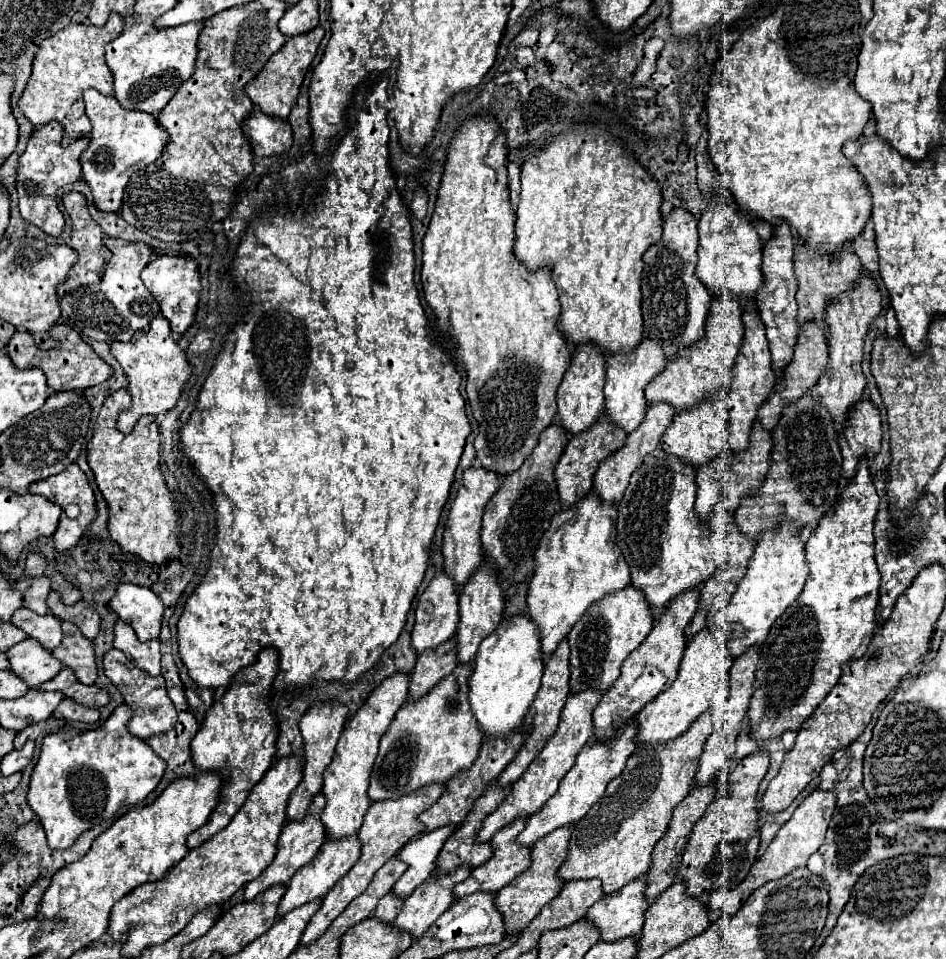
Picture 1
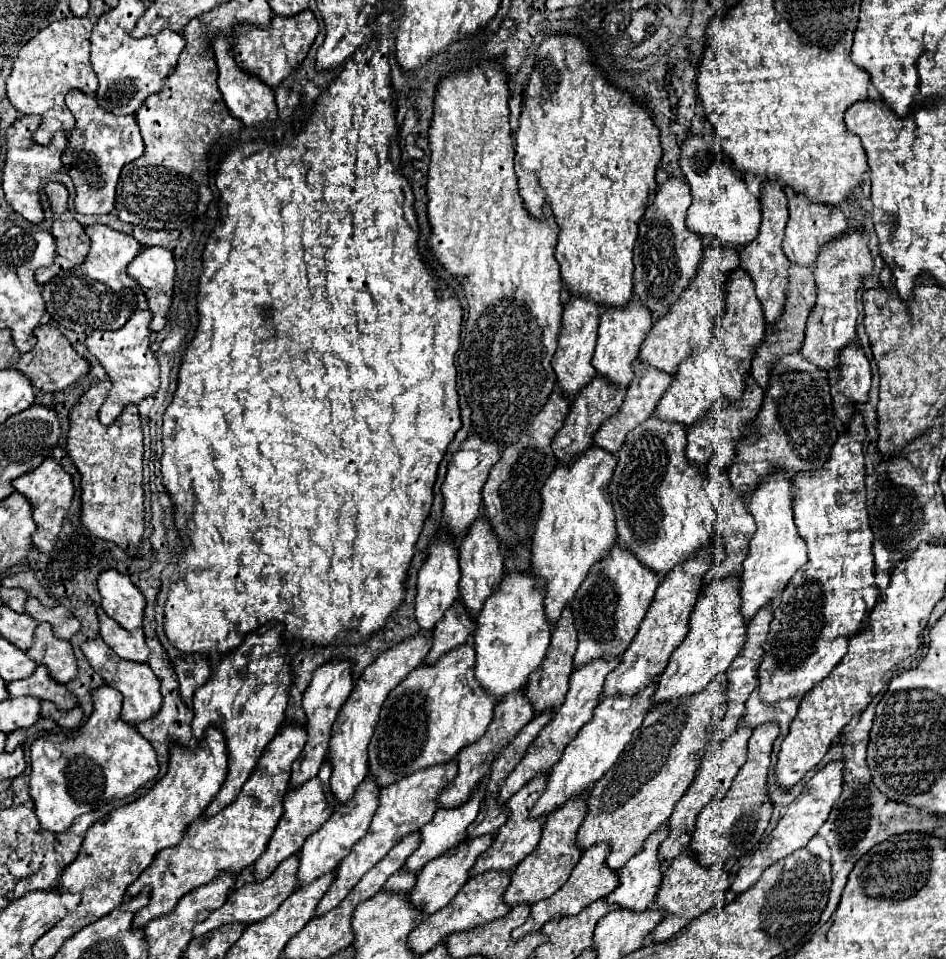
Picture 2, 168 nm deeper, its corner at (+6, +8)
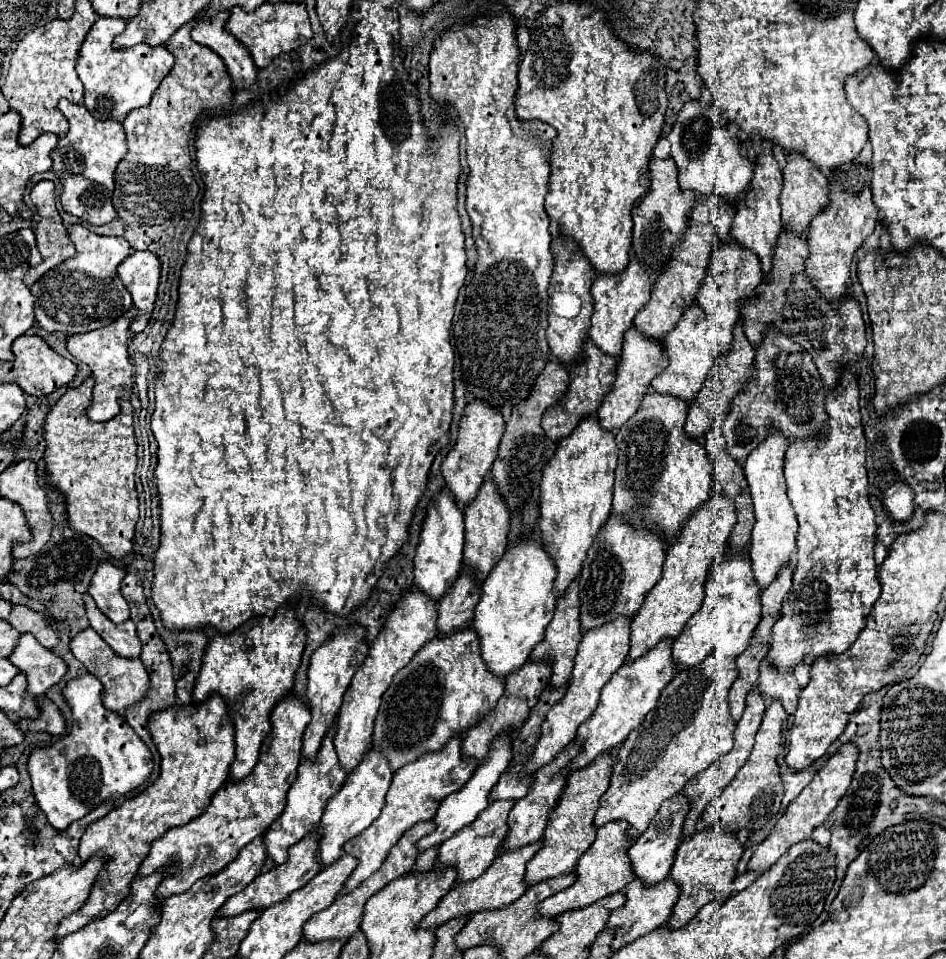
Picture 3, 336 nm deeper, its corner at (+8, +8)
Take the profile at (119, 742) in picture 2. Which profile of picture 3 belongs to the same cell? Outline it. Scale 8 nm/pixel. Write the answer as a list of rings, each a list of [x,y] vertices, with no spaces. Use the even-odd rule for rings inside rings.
[[[91,673],[71,679],[63,687],[63,697],[73,715],[71,731],[47,749],[35,749],[29,757],[29,777],[33,795],[47,815],[47,821],[63,831],[107,799],[119,799],[147,781],[153,769],[149,747],[133,735],[129,723],[119,713],[109,711],[101,701],[101,681]]]

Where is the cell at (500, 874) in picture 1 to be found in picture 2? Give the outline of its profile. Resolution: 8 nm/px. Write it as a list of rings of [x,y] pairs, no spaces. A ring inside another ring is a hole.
[[[537,775],[531,783],[527,783],[523,789],[519,789],[505,805],[509,809],[507,813],[507,821],[505,825],[495,833],[495,839],[493,839],[493,845],[481,853],[477,857],[477,863],[475,867],[471,869],[471,877],[475,875],[481,875],[485,871],[511,871],[513,867],[517,867],[525,855],[529,855],[537,843],[539,843],[539,837],[541,837],[541,827],[543,827],[543,819],[529,819],[529,811],[533,809],[533,803],[541,797],[541,793],[545,791],[545,783],[547,783],[547,777],[545,775]]]

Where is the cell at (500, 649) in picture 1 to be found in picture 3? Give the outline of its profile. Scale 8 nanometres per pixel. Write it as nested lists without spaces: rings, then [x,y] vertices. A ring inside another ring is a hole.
[[[531,533],[509,547],[481,583],[481,601],[475,607],[473,629],[481,639],[483,661],[491,673],[507,677],[527,663],[529,653],[543,639],[557,601],[553,591],[555,575],[555,559],[545,551],[539,533]]]

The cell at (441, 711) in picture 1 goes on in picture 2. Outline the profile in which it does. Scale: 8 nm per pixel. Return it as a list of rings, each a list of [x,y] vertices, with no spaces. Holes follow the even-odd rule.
[[[463,643],[443,655],[435,665],[413,669],[389,693],[369,743],[369,773],[381,789],[419,769],[453,761],[463,747],[481,739],[493,719],[495,699],[489,699],[479,683],[475,683],[473,667],[475,649]],[[411,699],[417,703],[415,709],[411,707]]]

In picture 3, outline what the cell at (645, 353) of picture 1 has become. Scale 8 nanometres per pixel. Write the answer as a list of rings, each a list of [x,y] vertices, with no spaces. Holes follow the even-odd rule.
[[[631,259],[625,271],[621,273],[597,273],[593,285],[591,285],[591,297],[593,297],[593,317],[591,317],[591,329],[589,337],[593,343],[603,349],[607,355],[619,357],[621,347],[623,347],[623,333],[633,327],[633,319],[637,311],[649,301],[653,281],[649,279],[649,273],[637,259]]]

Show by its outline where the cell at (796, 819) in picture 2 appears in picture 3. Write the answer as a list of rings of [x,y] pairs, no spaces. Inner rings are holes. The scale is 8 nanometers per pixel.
[[[845,743],[841,745],[841,749],[823,765],[821,771],[815,773],[813,781],[799,793],[799,797],[795,797],[787,811],[781,815],[781,819],[777,821],[777,825],[773,827],[773,831],[769,833],[769,837],[755,849],[751,861],[749,861],[749,871],[755,871],[755,873],[763,873],[767,871],[791,845],[811,837],[813,829],[817,825],[821,825],[829,813],[837,807],[839,799],[845,795],[847,787],[851,785],[851,779],[853,779],[853,773],[855,773],[855,763],[857,763],[857,747],[853,743]]]

